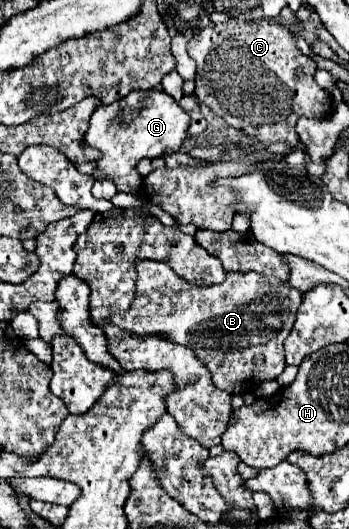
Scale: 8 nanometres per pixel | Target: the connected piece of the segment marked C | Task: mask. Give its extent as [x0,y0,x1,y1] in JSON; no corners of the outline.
[188,20,332,154]

